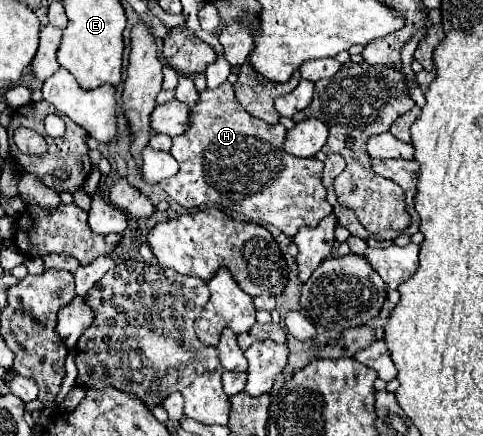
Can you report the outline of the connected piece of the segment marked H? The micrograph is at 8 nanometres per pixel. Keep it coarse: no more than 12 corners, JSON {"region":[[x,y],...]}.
{"region":[[230,82],[184,134],[180,206],[216,204],[294,238],[332,212],[322,162],[284,152]]}

